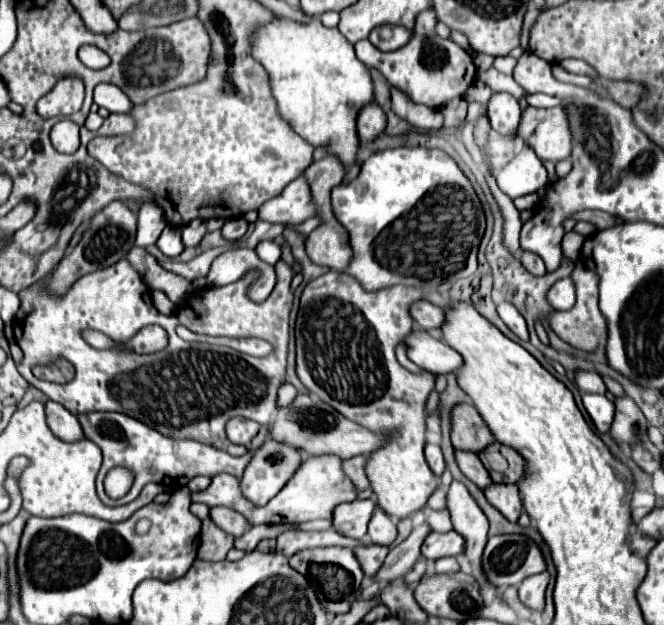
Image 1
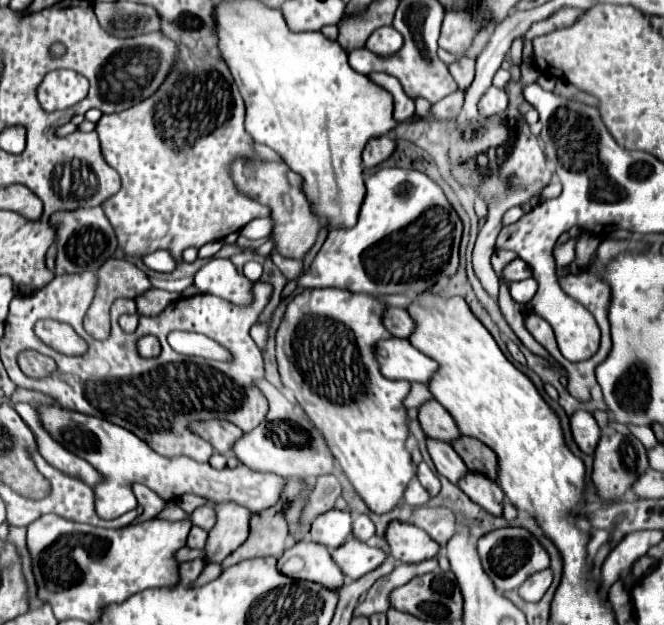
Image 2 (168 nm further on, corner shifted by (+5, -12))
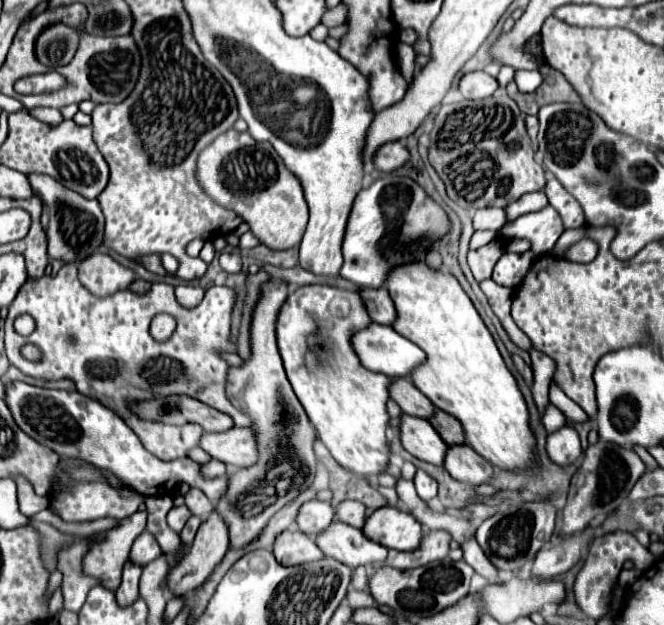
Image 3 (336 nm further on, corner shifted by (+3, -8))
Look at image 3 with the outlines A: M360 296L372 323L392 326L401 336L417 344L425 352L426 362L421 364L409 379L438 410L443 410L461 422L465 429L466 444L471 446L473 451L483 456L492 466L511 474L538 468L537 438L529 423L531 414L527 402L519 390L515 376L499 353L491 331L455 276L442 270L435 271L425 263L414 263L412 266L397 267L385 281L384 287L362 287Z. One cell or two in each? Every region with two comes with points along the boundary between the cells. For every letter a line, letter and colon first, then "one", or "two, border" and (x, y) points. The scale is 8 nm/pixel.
A: two, border (384, 287), (390, 295), (396, 310), (396, 319), (392, 325)

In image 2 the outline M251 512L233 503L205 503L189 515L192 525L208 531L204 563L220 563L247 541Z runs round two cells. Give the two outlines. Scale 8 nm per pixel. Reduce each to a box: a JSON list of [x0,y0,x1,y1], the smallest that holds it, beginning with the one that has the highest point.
[[204,503,251,563],[189,503,216,531]]

